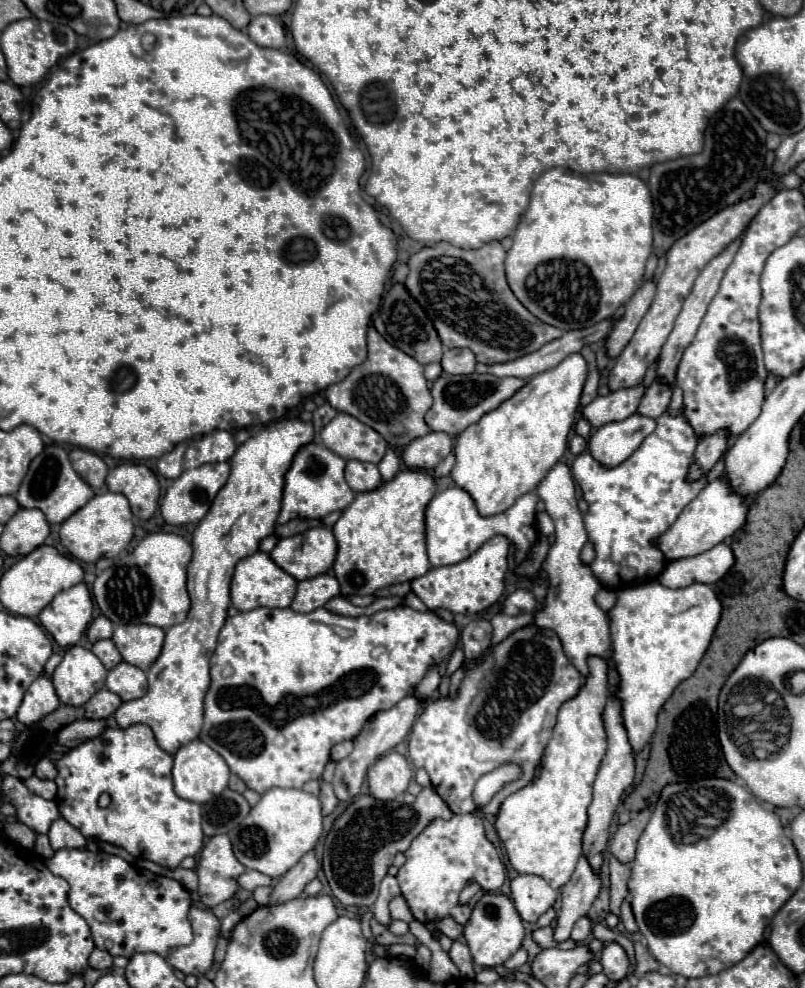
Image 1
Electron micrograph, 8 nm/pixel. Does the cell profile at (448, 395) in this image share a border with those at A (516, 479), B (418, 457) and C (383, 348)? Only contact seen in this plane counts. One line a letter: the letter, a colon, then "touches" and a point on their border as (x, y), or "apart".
A: touches (493, 409)
B: touches (444, 432)
C: touches (428, 410)

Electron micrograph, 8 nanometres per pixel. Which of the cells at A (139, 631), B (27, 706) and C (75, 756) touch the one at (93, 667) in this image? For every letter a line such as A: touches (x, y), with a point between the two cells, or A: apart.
A: apart
B: touches (55, 690)
C: apart

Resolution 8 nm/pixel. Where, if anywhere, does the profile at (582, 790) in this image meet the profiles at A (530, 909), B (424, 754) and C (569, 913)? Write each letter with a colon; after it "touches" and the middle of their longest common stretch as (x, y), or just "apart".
A: touches (541, 878)
B: touches (543, 749)
C: touches (571, 873)

